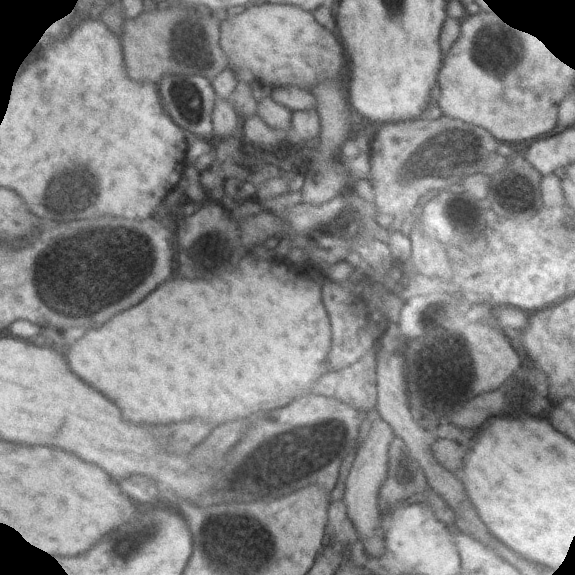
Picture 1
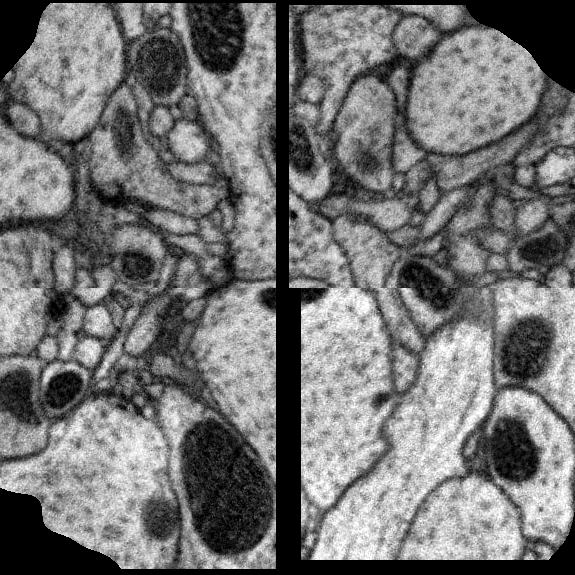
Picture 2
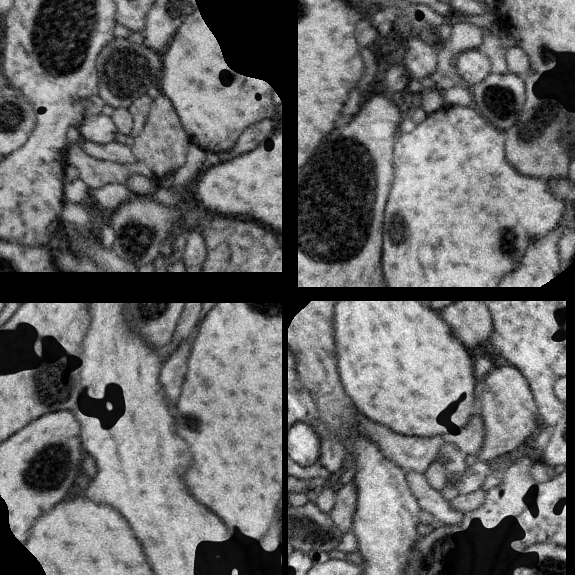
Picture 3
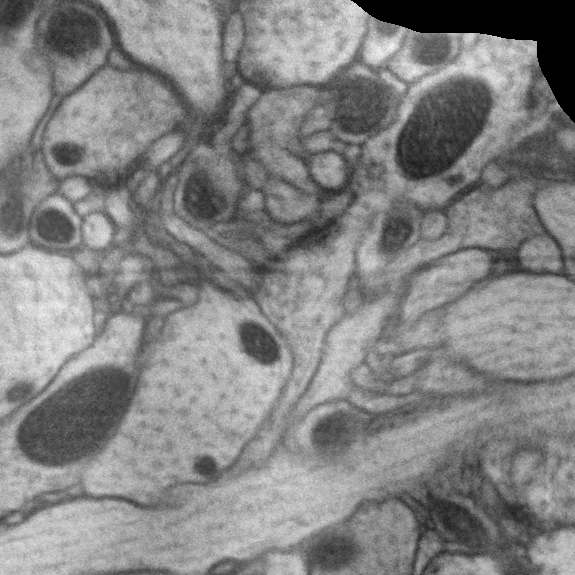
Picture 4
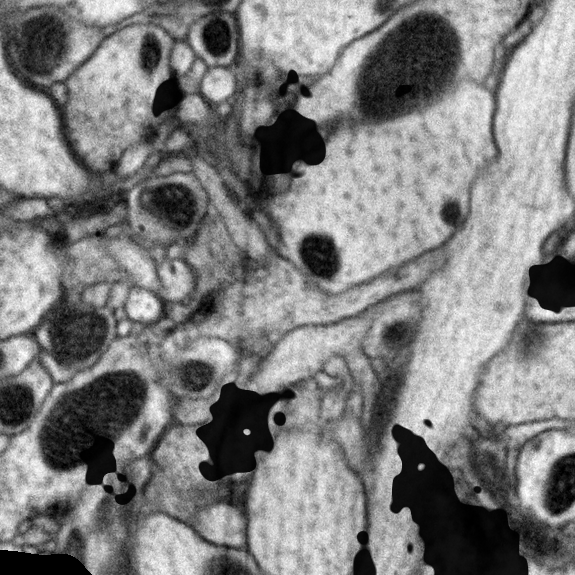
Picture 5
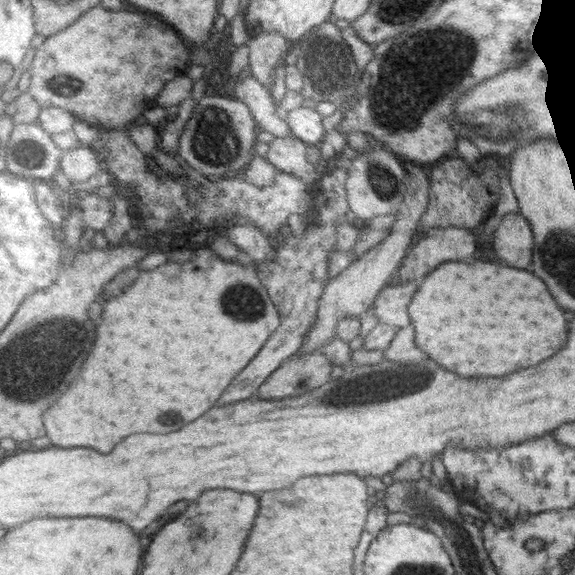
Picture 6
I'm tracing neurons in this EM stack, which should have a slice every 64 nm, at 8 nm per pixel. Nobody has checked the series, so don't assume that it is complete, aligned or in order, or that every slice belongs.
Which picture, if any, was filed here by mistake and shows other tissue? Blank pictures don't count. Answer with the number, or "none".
none

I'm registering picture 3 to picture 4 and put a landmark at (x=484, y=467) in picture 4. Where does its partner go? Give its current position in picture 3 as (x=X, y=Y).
(x=325, y=476)

